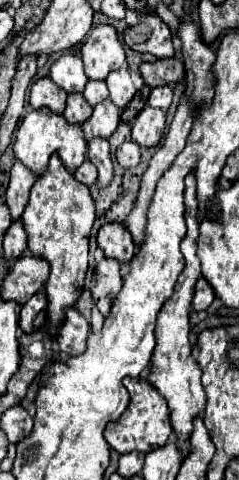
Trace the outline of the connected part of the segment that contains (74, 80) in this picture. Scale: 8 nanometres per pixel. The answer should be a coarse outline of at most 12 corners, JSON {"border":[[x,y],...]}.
{"border":[[62,54],[50,78],[66,94],[82,92],[88,82],[82,60]]}

